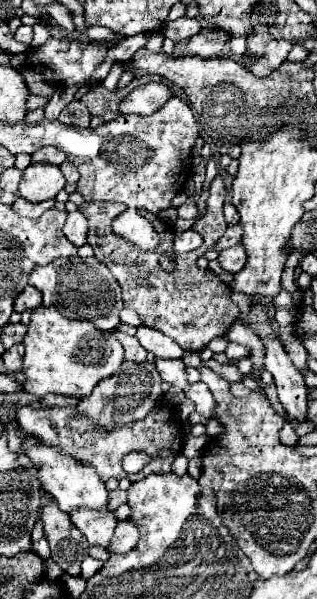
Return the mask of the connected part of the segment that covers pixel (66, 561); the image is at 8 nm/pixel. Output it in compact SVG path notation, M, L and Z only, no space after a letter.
M51 499L47 505L41 507L39 515L45 537L51 547L51 559L67 573L79 575L79 565L87 557L87 543L83 545L83 533L75 529L69 515L63 515L55 501Z

